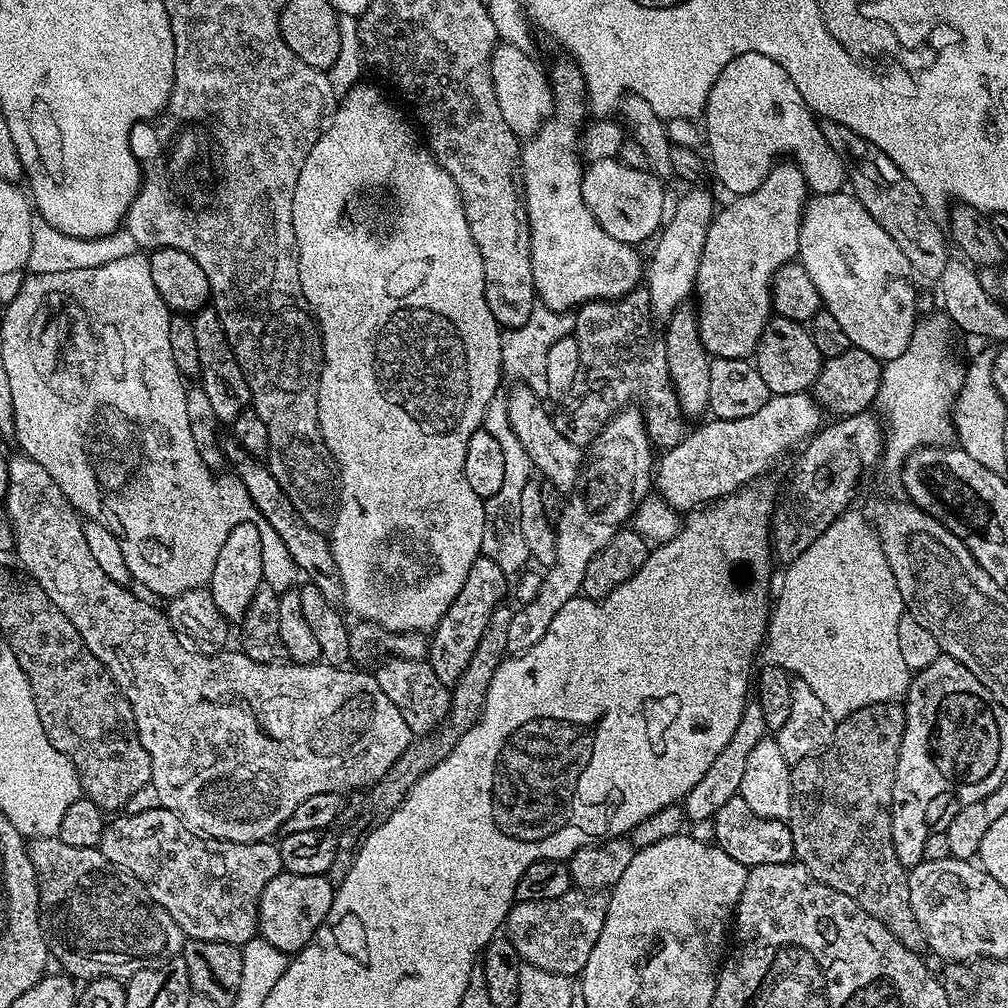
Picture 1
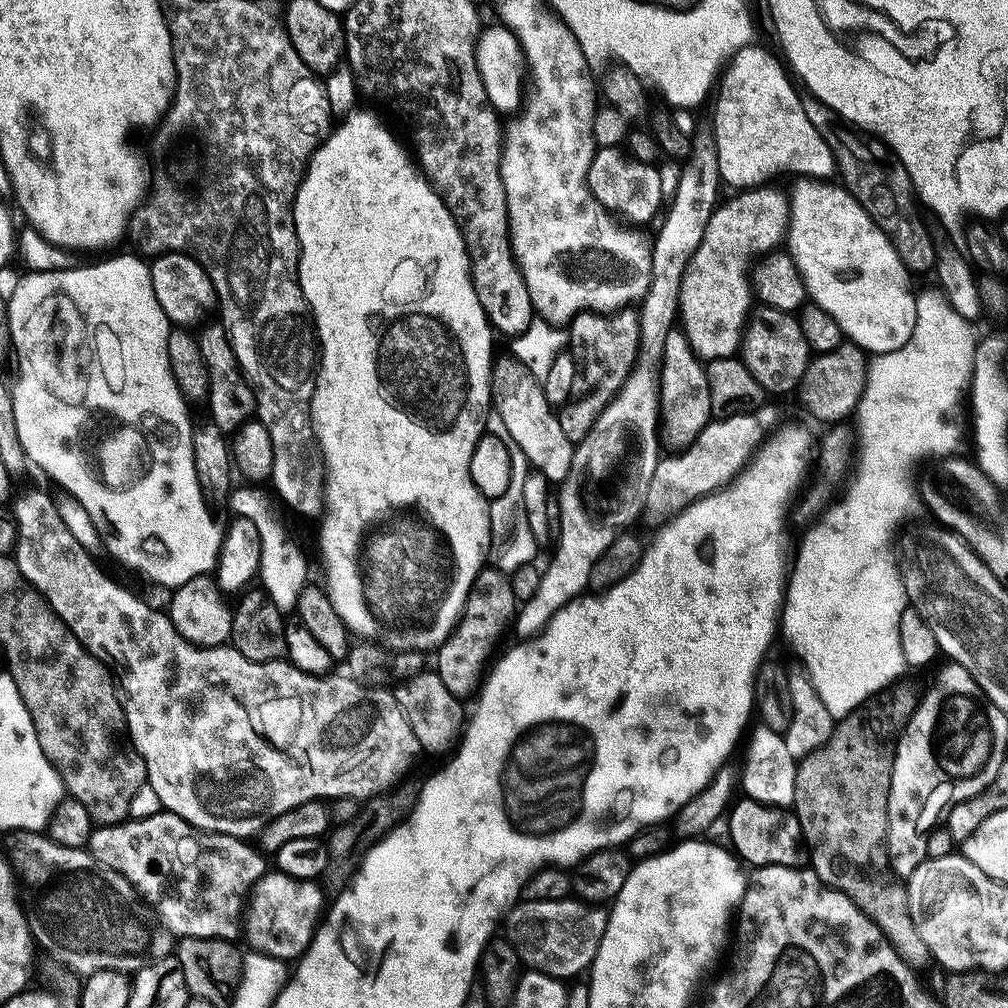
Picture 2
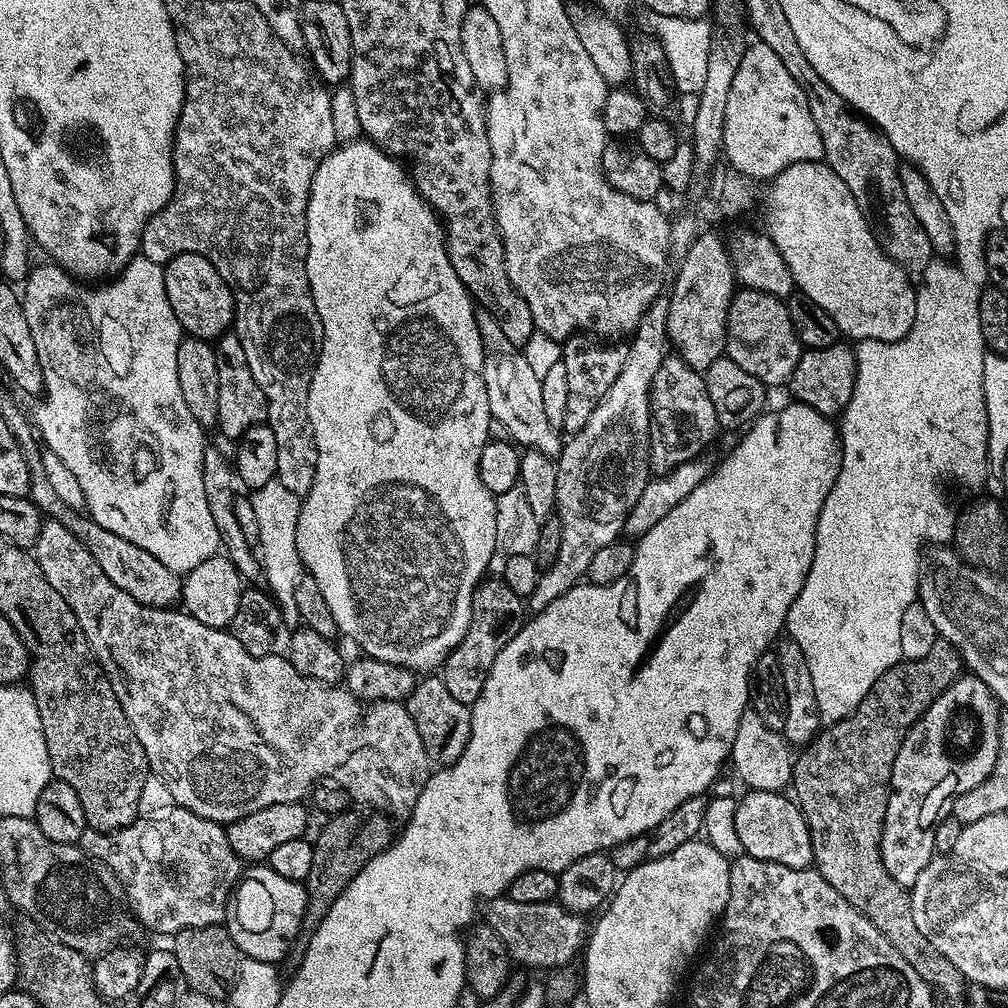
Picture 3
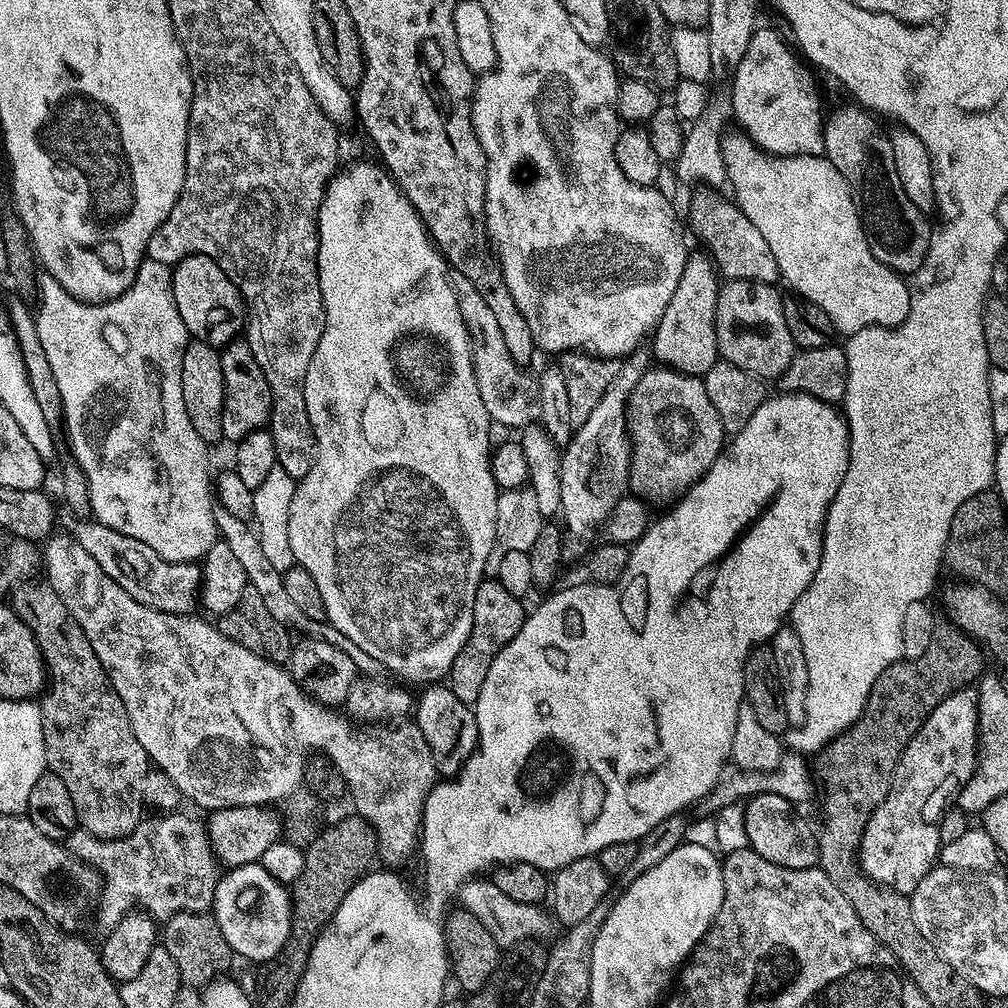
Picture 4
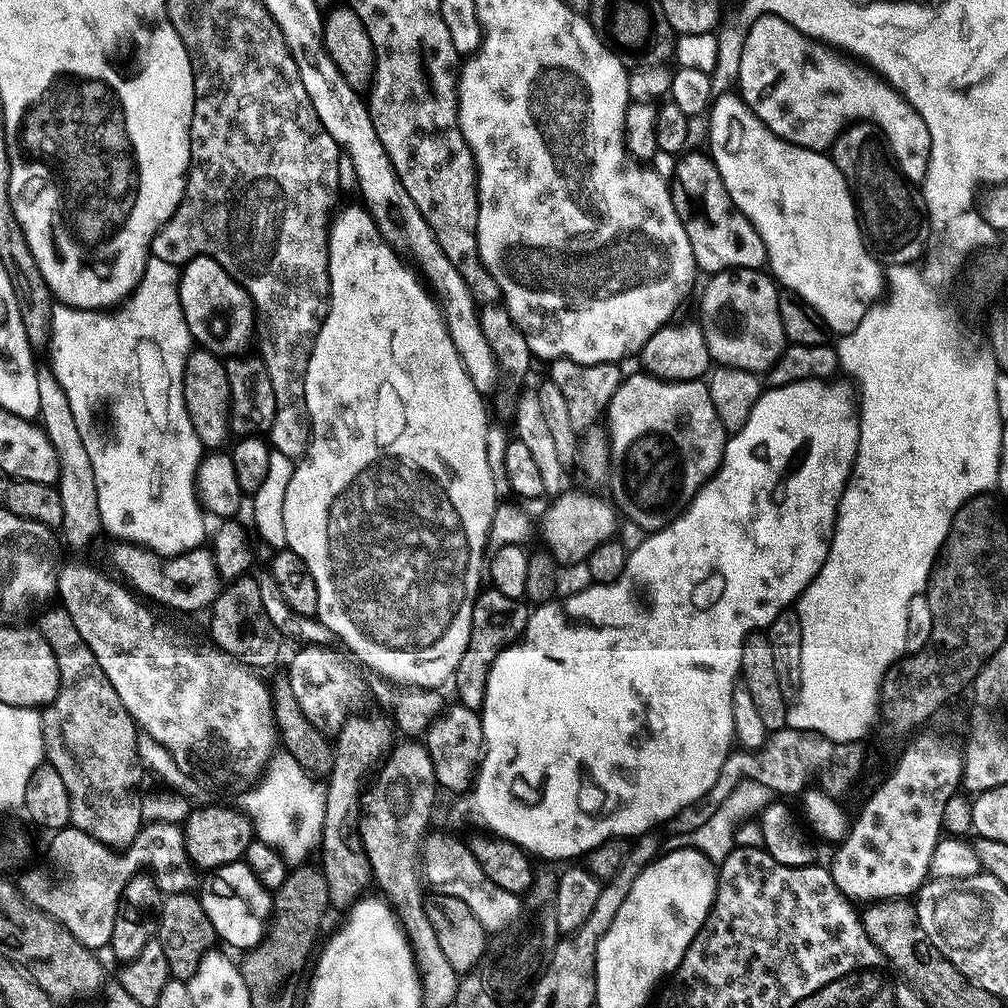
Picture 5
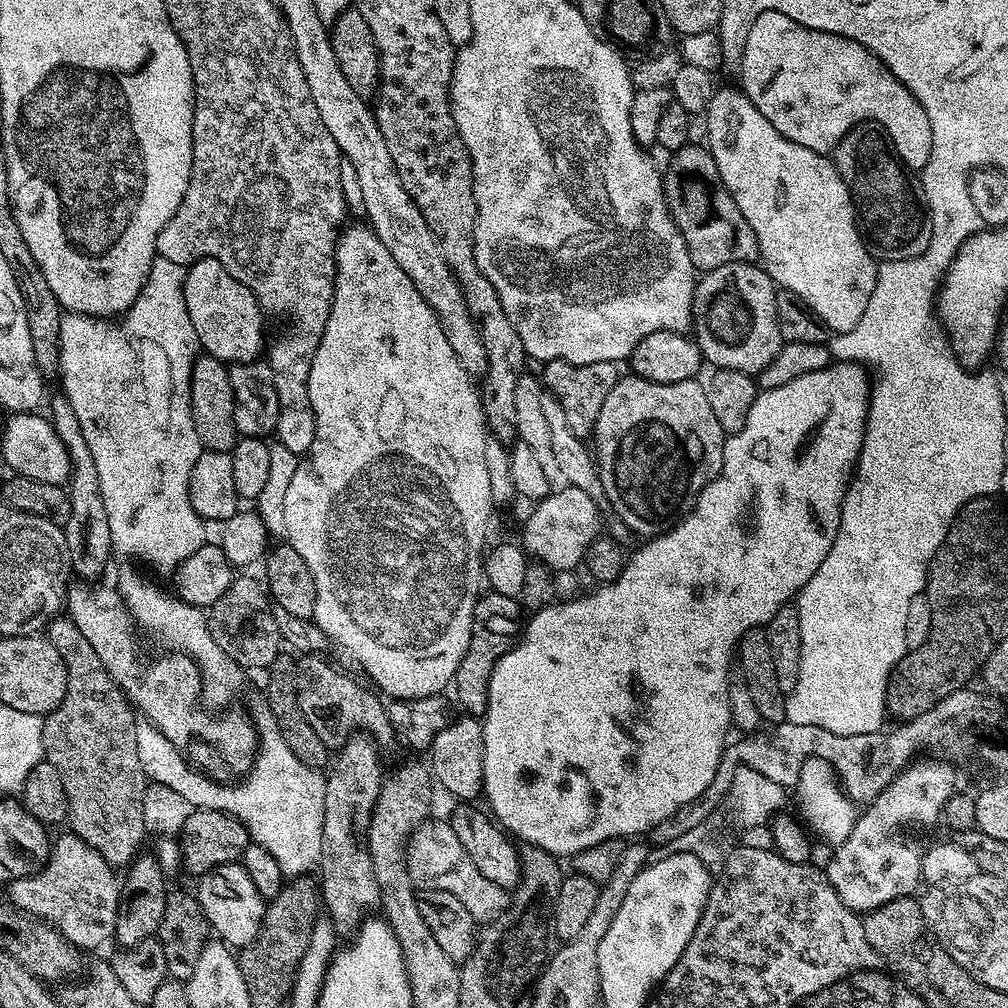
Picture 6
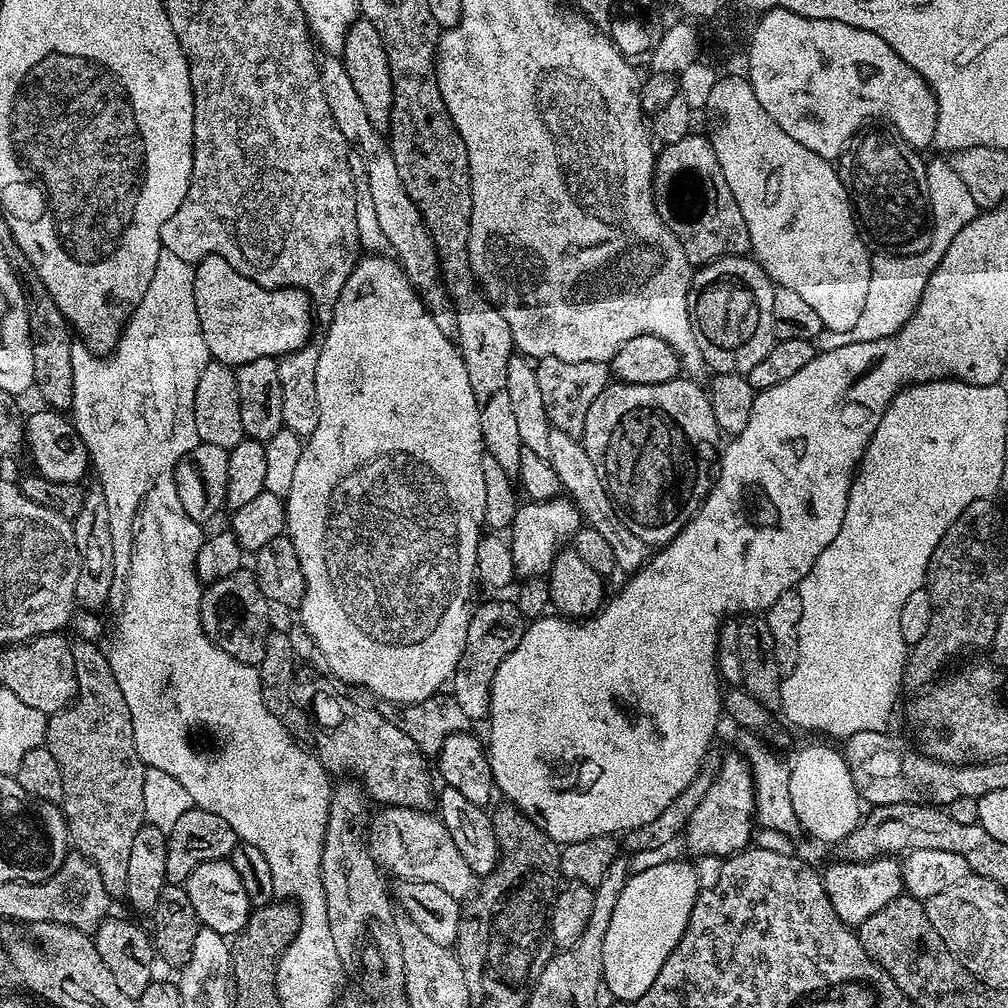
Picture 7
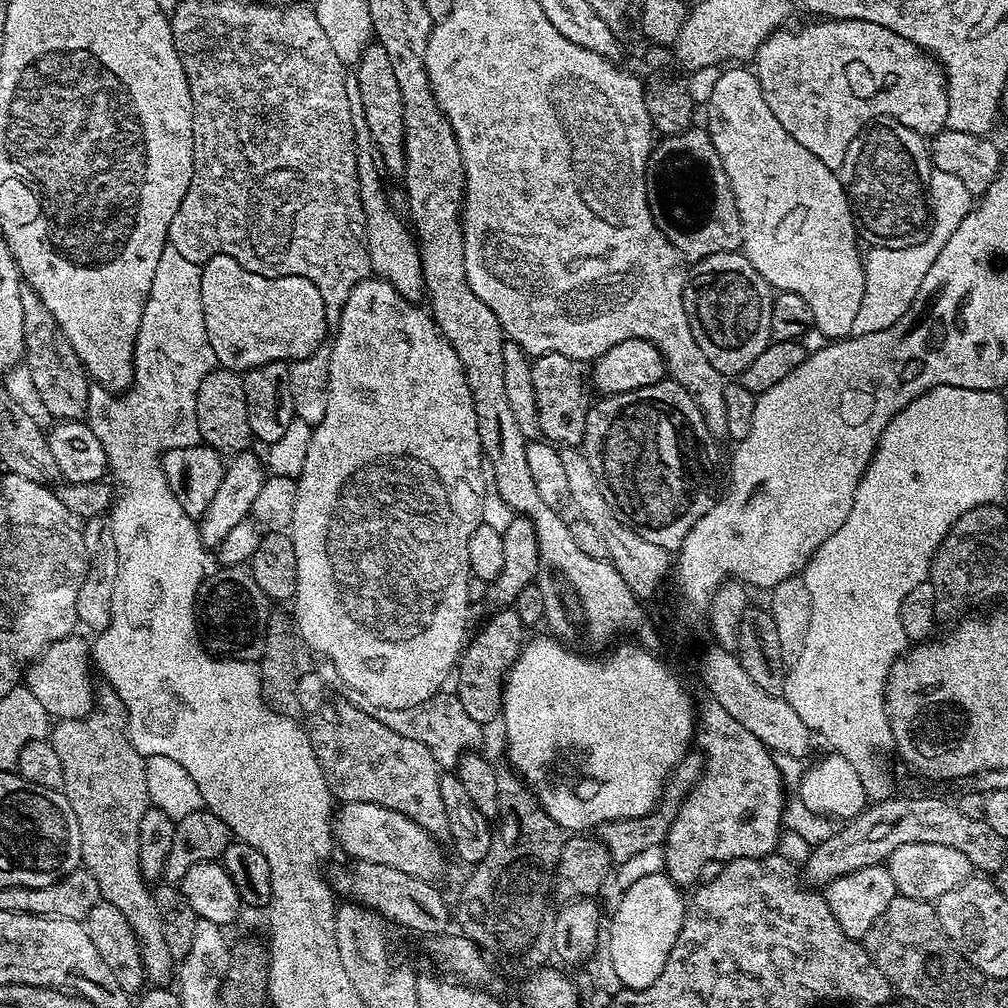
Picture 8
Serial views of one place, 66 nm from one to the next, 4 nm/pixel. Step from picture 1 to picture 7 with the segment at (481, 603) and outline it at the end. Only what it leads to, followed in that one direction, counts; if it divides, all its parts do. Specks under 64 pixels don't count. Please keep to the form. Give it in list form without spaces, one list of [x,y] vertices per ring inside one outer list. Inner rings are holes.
[[[515,599],[488,600],[485,604],[477,603],[473,607],[466,630],[466,646],[462,650],[462,658],[458,658],[458,666],[450,681],[450,695],[458,702],[469,722],[489,719],[494,674],[498,674],[498,666],[502,666],[502,662],[514,654],[518,642],[522,642],[525,627],[526,619]]]

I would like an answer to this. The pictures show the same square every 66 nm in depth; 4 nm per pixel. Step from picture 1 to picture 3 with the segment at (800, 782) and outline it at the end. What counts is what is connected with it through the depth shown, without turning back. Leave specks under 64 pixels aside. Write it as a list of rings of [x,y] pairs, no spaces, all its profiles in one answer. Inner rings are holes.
[[[937,639],[934,650],[926,654],[926,658],[917,660],[901,659],[890,670],[886,670],[870,686],[866,698],[858,702],[858,706],[848,716],[841,720],[829,723],[817,735],[811,744],[803,749],[804,752],[795,757],[792,762],[791,791],[794,799],[800,806],[800,812],[806,818],[806,826],[810,830],[810,842],[812,843],[812,858],[817,872],[867,918],[867,920],[881,934],[888,939],[890,946],[914,966],[914,974],[922,978],[932,989],[937,997],[945,996],[948,1000],[963,1001],[966,996],[966,981],[964,975],[926,938],[922,938],[922,930],[914,922],[914,910],[909,889],[903,888],[886,870],[880,853],[880,839],[882,838],[882,826],[884,815],[888,805],[888,792],[892,789],[892,771],[894,770],[894,758],[898,758],[898,750],[906,738],[909,730],[916,725],[918,718],[926,709],[936,701],[938,694],[945,692],[953,682],[962,674],[962,661],[960,653],[952,644],[945,640]]]

